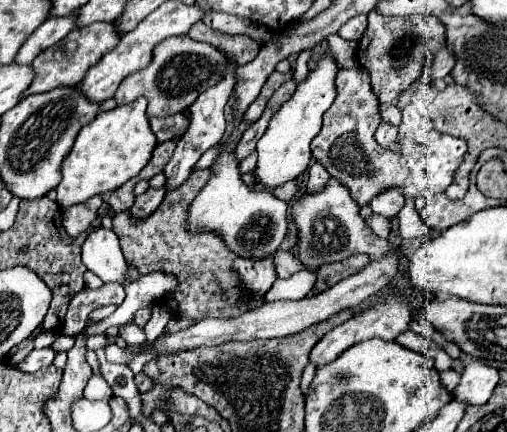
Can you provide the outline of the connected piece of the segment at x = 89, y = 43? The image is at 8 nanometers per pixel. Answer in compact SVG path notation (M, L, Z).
M97 21L97 23L91 23L91 25L85 25L81 29L73 29L65 39L57 41L55 45L51 45L49 49L41 51L35 61L33 61L33 67L35 67L35 79L33 79L33 85L25 91L25 95L31 95L31 93L43 93L43 91L51 91L59 85L77 85L85 73L105 55L109 53L113 47L117 47L117 43L121 41L123 37L123 31L119 31L117 27L117 21Z

